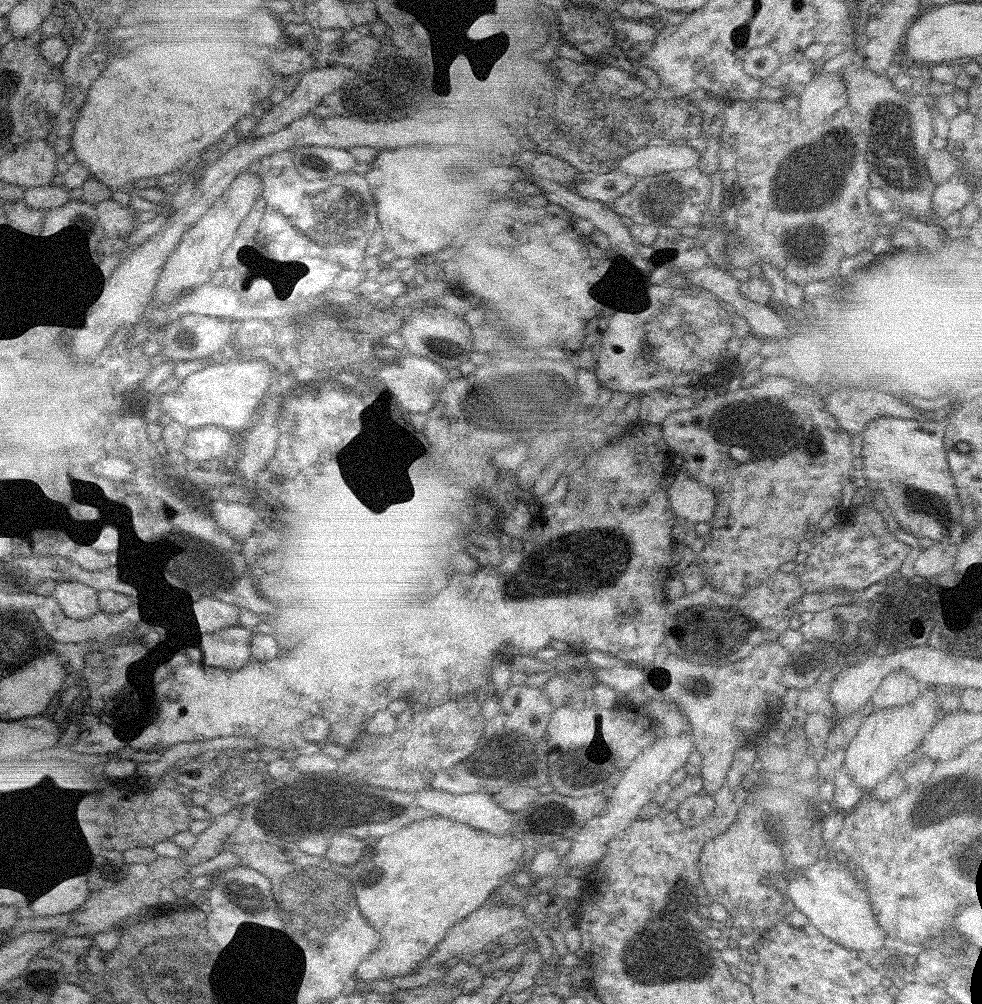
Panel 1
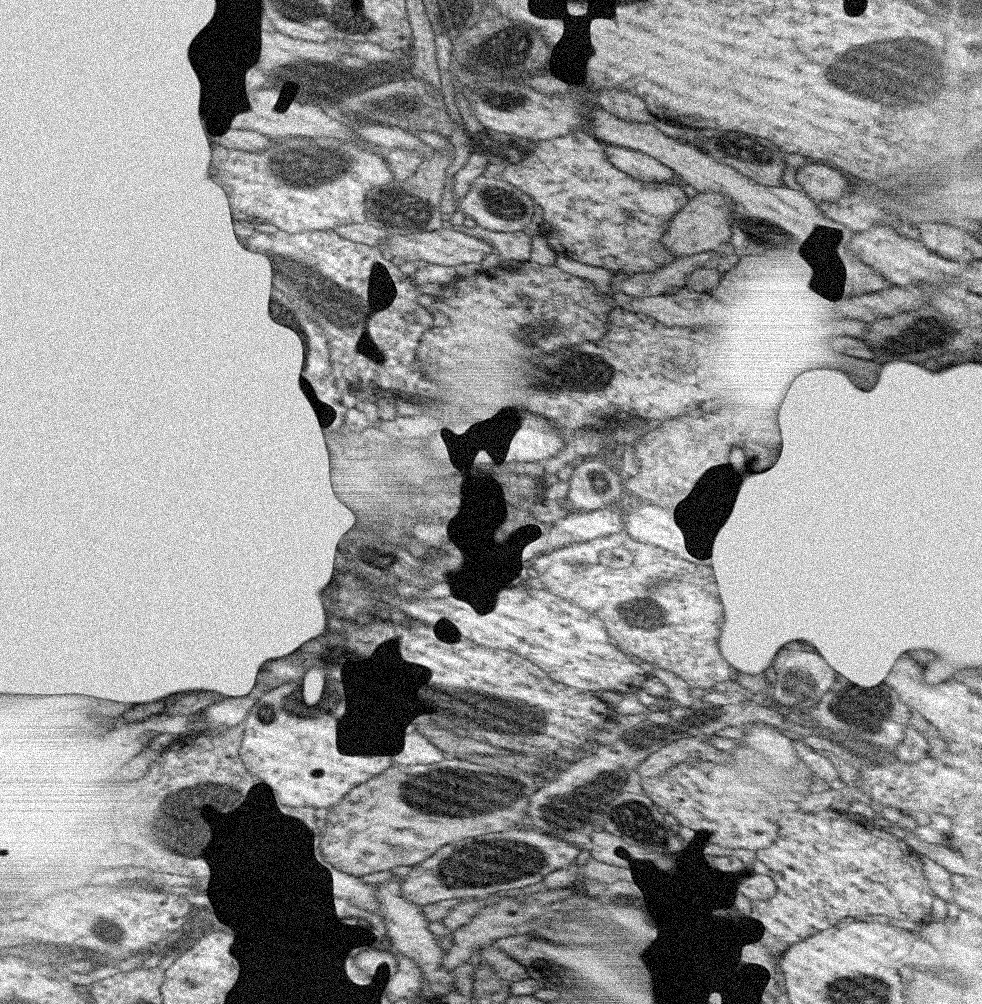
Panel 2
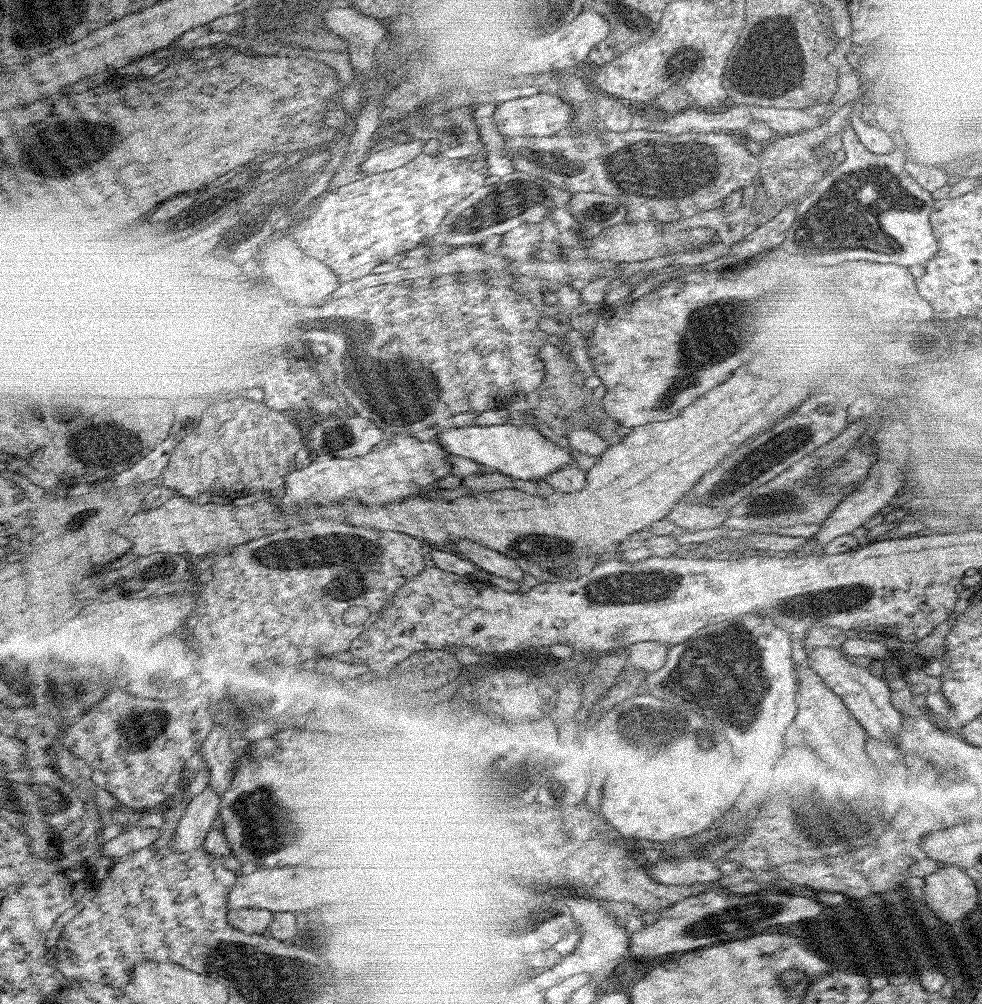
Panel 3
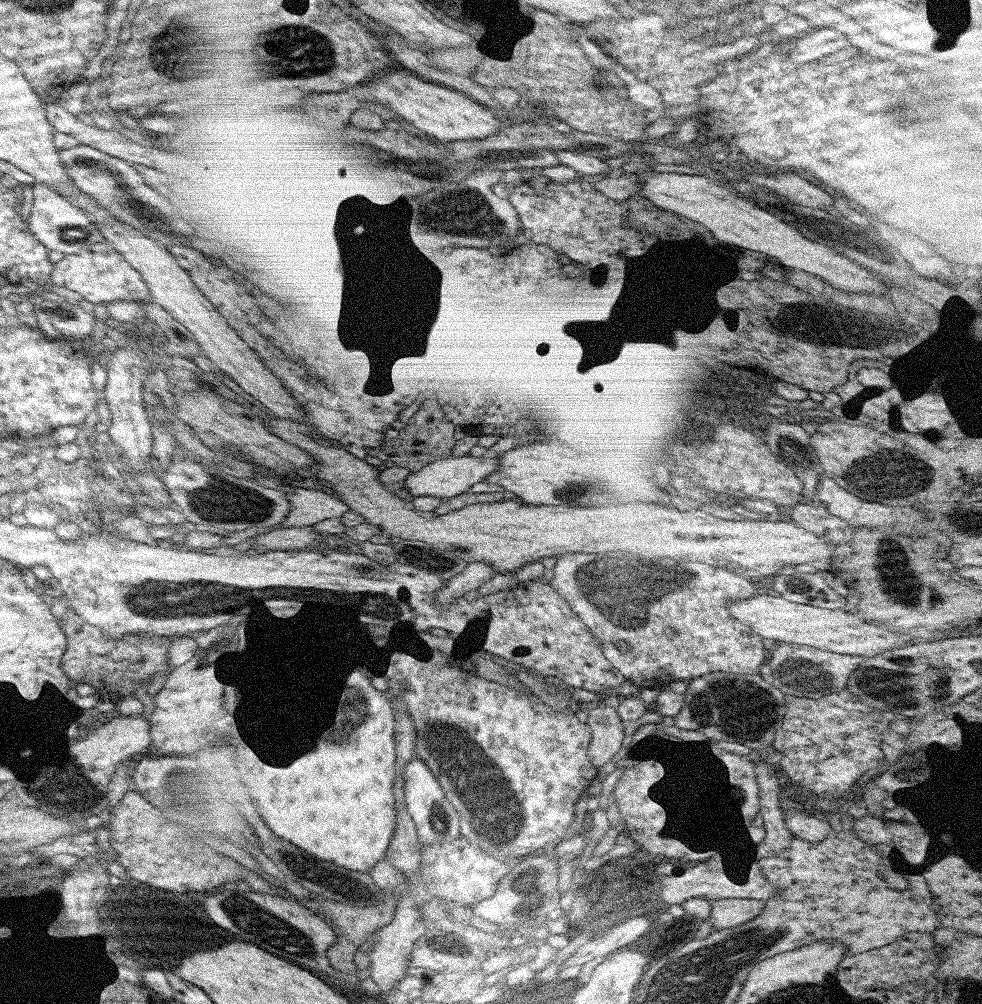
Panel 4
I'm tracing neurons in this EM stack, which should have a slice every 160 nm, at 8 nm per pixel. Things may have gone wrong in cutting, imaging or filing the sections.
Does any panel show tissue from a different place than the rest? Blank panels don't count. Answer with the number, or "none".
1

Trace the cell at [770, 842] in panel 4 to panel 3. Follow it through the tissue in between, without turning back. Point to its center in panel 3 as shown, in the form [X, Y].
[223, 766]

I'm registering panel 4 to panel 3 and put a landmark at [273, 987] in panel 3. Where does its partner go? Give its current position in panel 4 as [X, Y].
[705, 978]

